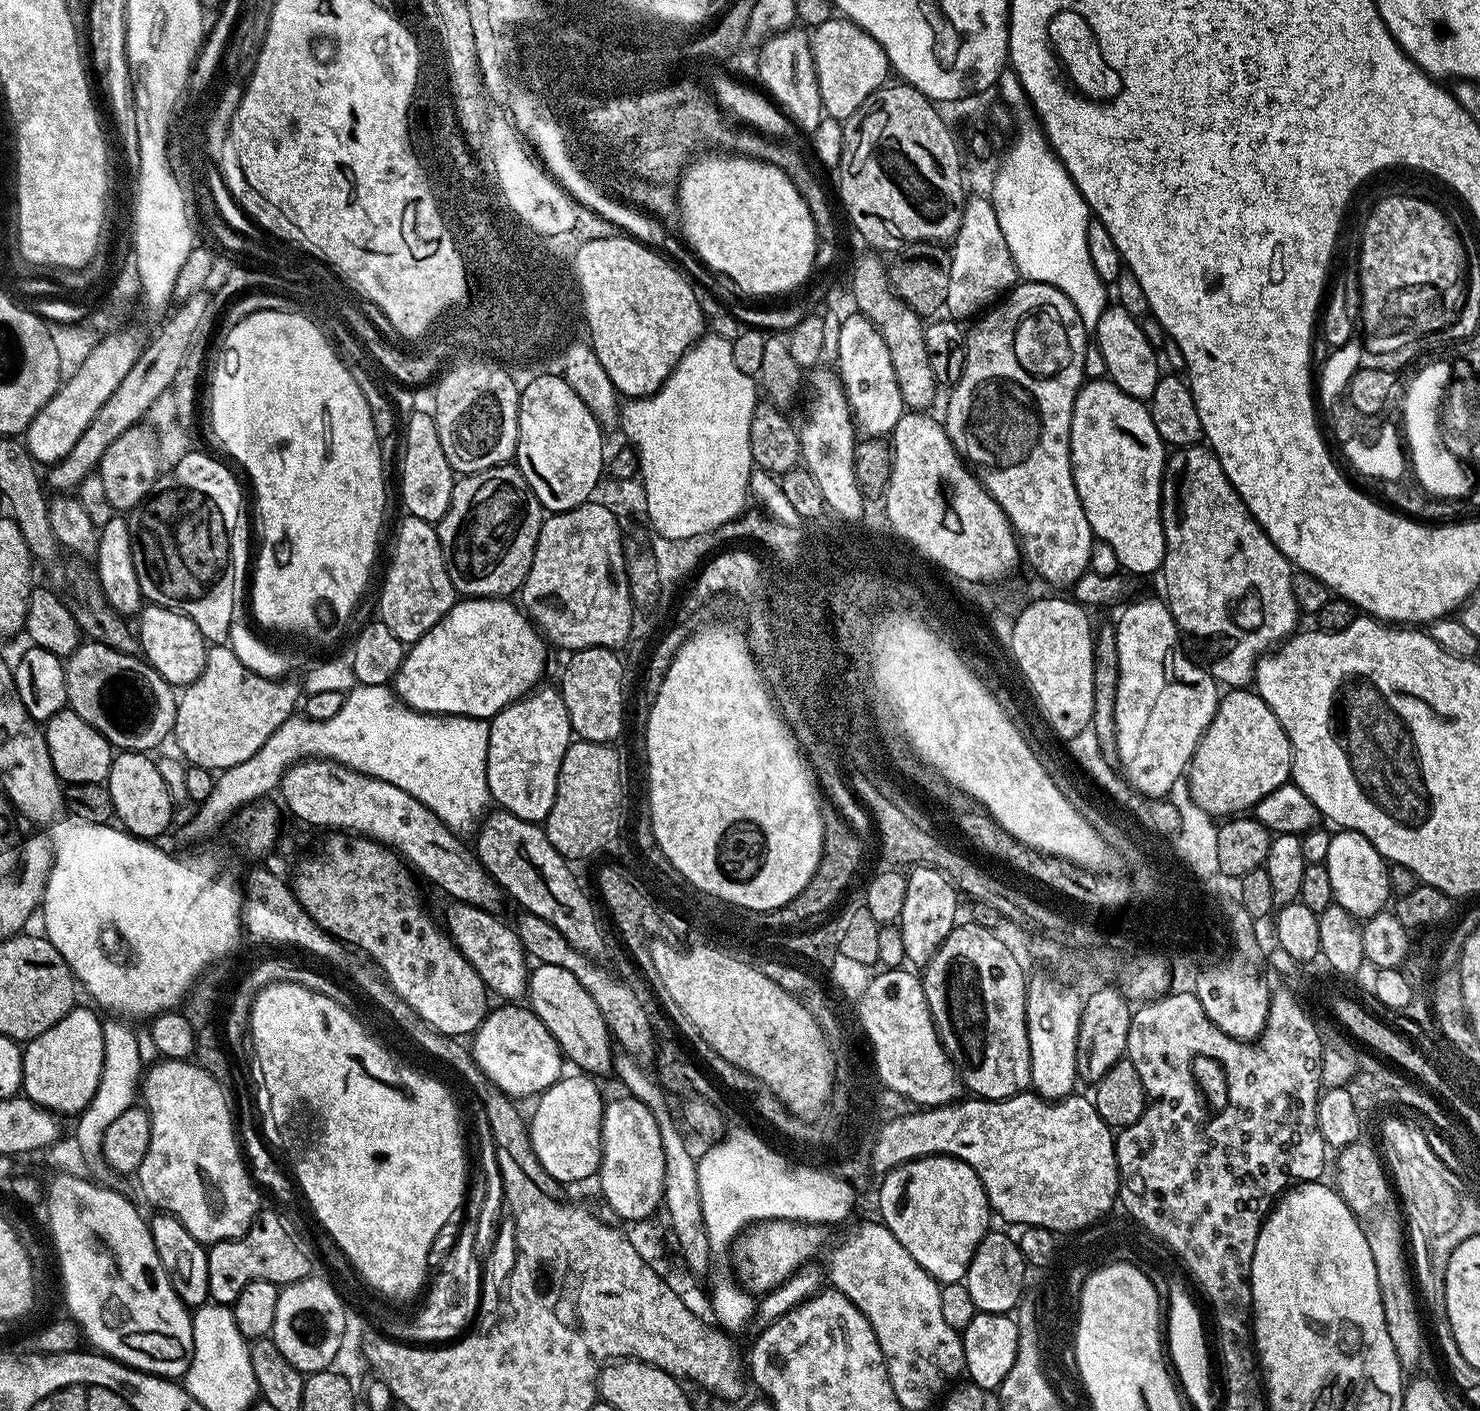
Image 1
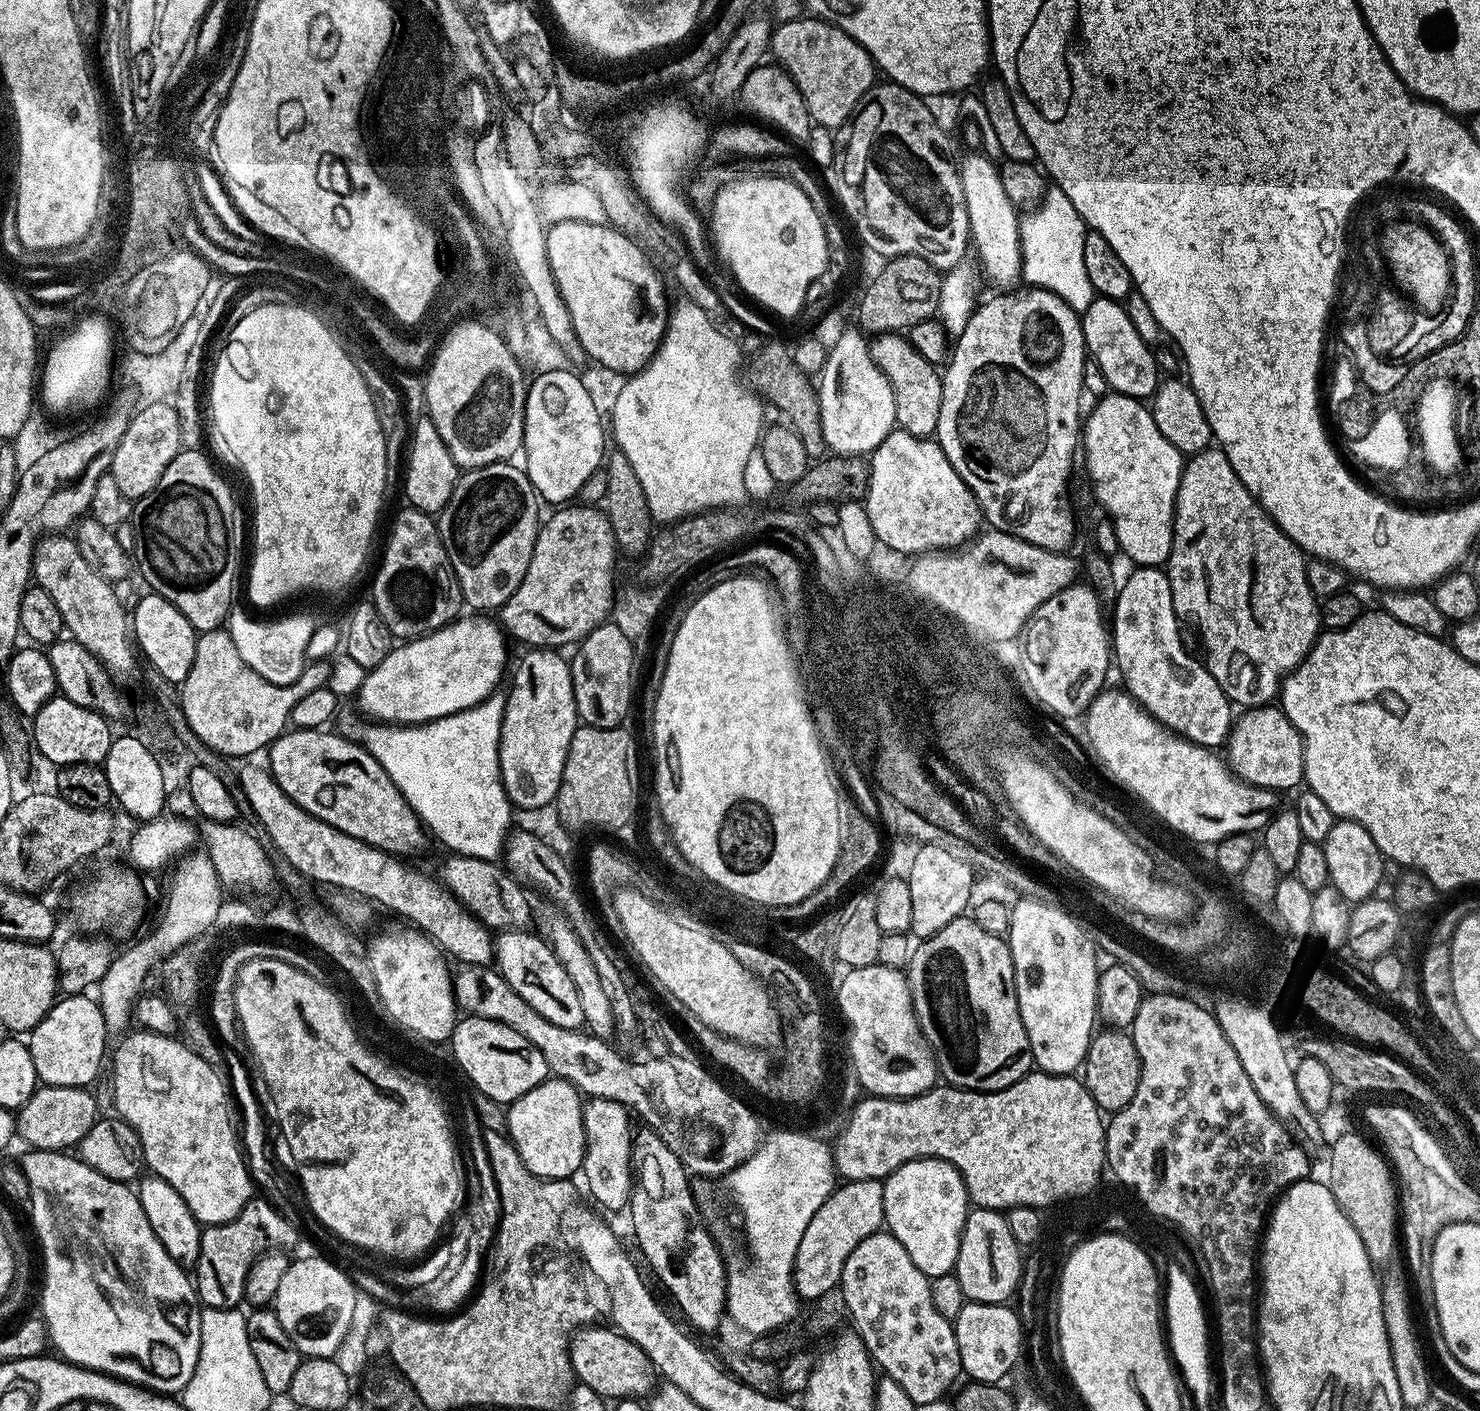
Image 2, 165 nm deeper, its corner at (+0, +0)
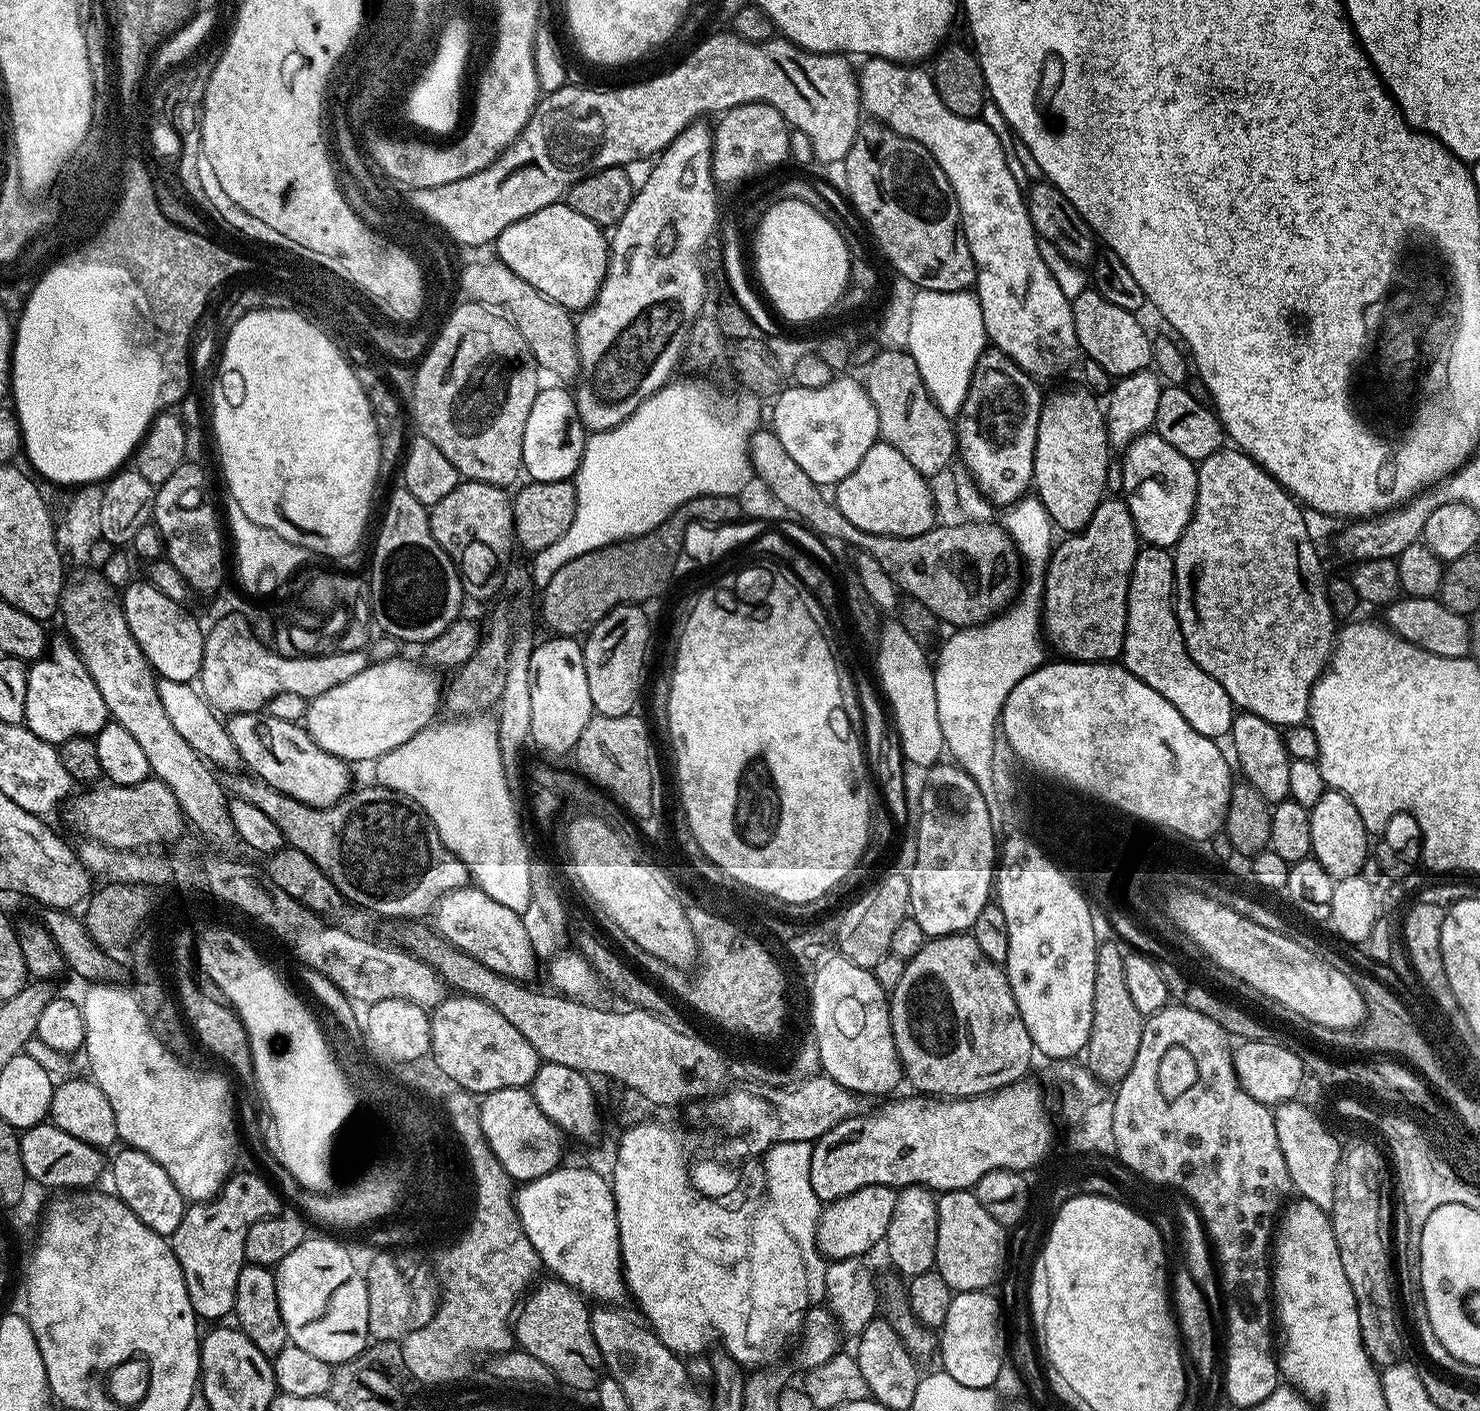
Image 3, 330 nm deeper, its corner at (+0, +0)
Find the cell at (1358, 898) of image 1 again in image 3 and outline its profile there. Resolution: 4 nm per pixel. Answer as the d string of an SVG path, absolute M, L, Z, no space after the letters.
M1326 790L1317 804L1311 808L1310 838L1312 856L1330 873L1333 880L1345 880L1361 875L1365 860L1370 856L1370 833L1362 822L1358 810L1348 796L1341 792Z

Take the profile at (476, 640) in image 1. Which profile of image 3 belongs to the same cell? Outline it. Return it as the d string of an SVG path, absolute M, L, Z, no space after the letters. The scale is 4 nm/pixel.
M408 660L372 662L362 674L354 674L354 678L334 686L334 690L315 697L308 705L306 727L320 748L340 760L375 762L429 727L439 704L442 704L442 688L440 692L434 673L415 668Z

